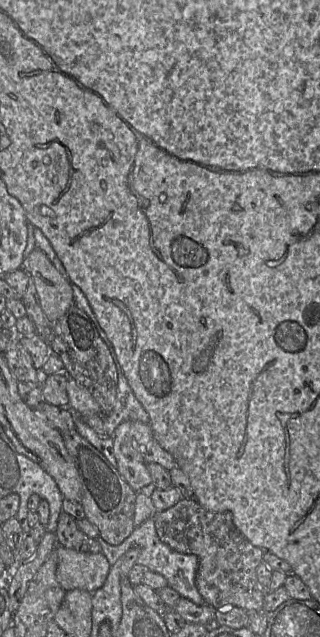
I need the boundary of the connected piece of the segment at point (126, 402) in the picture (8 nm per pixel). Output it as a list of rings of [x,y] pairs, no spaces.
[[[116,357],[114,362],[118,374],[116,401],[111,413],[102,415],[105,433],[109,437],[113,437],[115,429],[124,421],[150,422],[148,413],[135,397]]]

